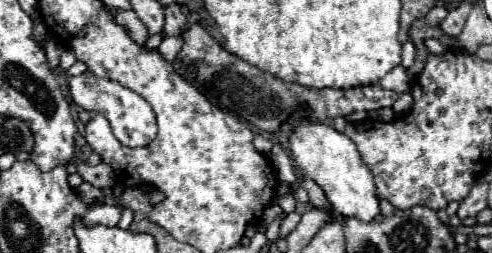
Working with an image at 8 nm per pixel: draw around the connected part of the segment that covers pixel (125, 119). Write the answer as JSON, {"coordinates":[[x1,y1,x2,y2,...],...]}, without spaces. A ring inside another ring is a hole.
{"coordinates":[[83,72,81,76,73,76,69,80,69,92,71,92,71,100,79,108,105,116,111,124,111,130,113,130,115,138,123,146,127,146,127,148,147,146,157,136,155,112,153,112,151,104,147,100,143,100,143,96,139,96,137,92,131,92,129,88,125,88,125,86,113,82,113,80,97,78,91,72]]}

